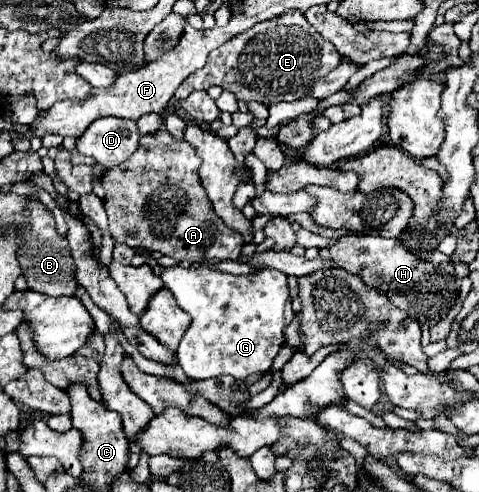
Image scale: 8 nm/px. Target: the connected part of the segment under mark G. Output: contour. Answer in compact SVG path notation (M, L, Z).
M165 268L161 274L163 284L173 292L177 304L189 312L191 326L177 348L177 362L185 370L185 374L193 380L217 378L221 374L229 374L237 380L247 380L251 374L265 374L271 370L271 364L285 344L283 340L283 306L289 298L287 276L279 270L257 270L249 276L233 276L225 272L217 272L211 268Z

